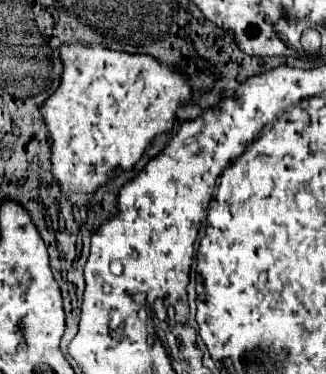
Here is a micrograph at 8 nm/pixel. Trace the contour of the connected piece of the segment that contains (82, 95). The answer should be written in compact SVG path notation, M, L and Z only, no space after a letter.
M81 43L61 45L59 51L63 59L63 79L59 89L43 105L43 121L53 139L53 175L61 183L61 191L65 195L73 191L95 193L99 185L107 183L119 171L135 167L147 145L157 135L173 127L175 111L183 101L191 97L191 87L181 73L149 55L109 51L101 45L83 47Z

